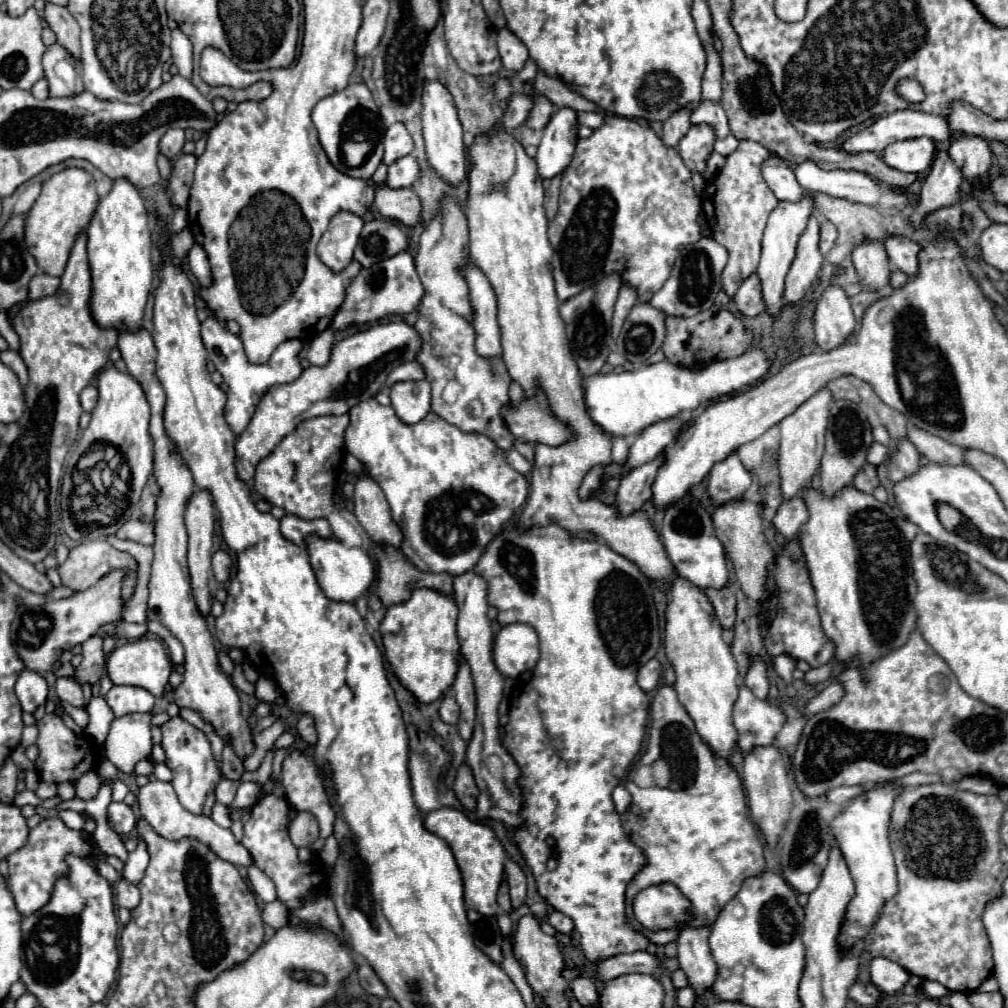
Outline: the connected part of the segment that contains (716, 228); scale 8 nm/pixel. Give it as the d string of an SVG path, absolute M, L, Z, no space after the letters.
M742 140L740 146L726 158L726 164L720 170L720 174L712 178L704 190L704 206L710 208L706 216L710 234L718 244L722 244L728 250L728 264L722 272L722 288L730 298L734 298L736 290L748 276L756 274L762 232L766 228L770 212L778 206L776 196L770 192L760 172L760 166L772 156L778 154L768 152L758 142Z

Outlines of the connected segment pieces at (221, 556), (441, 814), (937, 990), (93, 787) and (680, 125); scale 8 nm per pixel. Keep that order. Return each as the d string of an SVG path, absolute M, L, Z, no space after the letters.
M218 550L212 556L212 568L214 568L214 576L218 582L226 582L230 578L230 566L232 566L232 558L228 552Z
M438 808L430 814L424 816L424 826L434 832L436 836L440 836L452 850L456 864L462 872L462 880L464 880L464 902L468 908L482 912L484 916L494 916L498 910L496 904L496 892L498 886L502 882L502 874L504 874L504 846L502 842L496 838L494 830L486 824L474 822L470 820L462 810L456 808Z
M923 980L921 989L925 995L933 999L940 999L950 993L942 984L930 980Z
M88 770L86 774L82 774L82 778L76 782L76 796L82 800L90 800L94 798L100 788L100 776L96 770Z
M676 112L670 116L670 120L664 122L664 132L662 132L662 142L668 148L676 148L676 144L686 136L690 128L690 112Z

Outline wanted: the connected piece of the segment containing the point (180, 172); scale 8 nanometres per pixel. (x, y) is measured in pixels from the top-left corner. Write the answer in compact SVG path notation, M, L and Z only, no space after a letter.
M182 153L173 164L172 174L164 192L172 200L172 204L178 208L186 208L188 204L196 162L197 158L194 154Z

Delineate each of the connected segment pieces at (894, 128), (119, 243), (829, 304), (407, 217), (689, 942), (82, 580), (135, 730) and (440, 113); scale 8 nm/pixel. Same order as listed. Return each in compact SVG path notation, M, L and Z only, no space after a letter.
M898 110L892 112L890 116L880 116L874 124L870 124L866 130L858 132L856 136L848 138L844 142L844 150L846 152L876 152L882 154L882 150L892 144L892 142L900 142L900 140L912 140L912 138L932 138L934 142L946 142L952 138L952 130L950 124L944 116L934 116L934 114L926 114L926 112L916 112L916 110Z
M126 178L114 180L106 198L100 198L98 208L88 226L88 262L92 270L92 316L100 326L118 328L118 324L142 324L144 306L152 290L152 230L148 212L138 188Z
M828 286L818 300L814 314L816 344L822 352L830 352L840 344L848 342L856 328L850 300L846 292L838 286Z
M380 186L376 188L374 210L382 216L400 220L406 226L414 226L420 218L420 204L418 196L412 188L390 188Z
M710 926L684 928L676 940L680 968L686 972L690 986L696 992L702 992L702 988L710 988L716 980L716 962L710 954L708 934Z
M88 540L88 542L82 542L82 544L78 544L76 548L70 550L66 562L58 566L58 574L60 574L64 586L68 586L72 590L86 590L92 584L96 584L106 572L110 572L114 568L128 568L130 574L124 580L122 598L130 598L132 592L134 592L134 586L136 586L136 566L138 564L136 564L136 560L130 554L112 548L108 542L104 542L104 540Z
M130 714L116 718L110 726L104 750L108 760L124 774L132 774L136 764L152 752L150 716L152 714Z
M430 80L424 86L424 110L422 110L422 128L424 128L424 142L426 154L432 170L448 182L452 188L458 188L466 180L466 150L462 140L462 126L456 116L456 106L446 90L446 86L438 80Z

